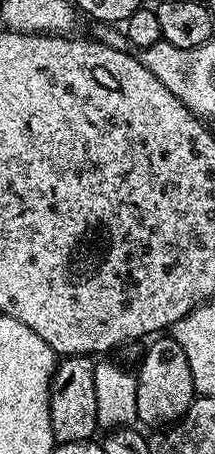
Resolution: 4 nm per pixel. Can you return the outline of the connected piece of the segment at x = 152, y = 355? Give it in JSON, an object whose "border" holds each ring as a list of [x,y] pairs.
{"border":[[[161,335],[145,353],[141,370],[136,370],[137,419],[142,426],[169,427],[181,420],[191,407],[195,396],[191,379],[191,363],[187,363],[187,351],[171,335]]]}

